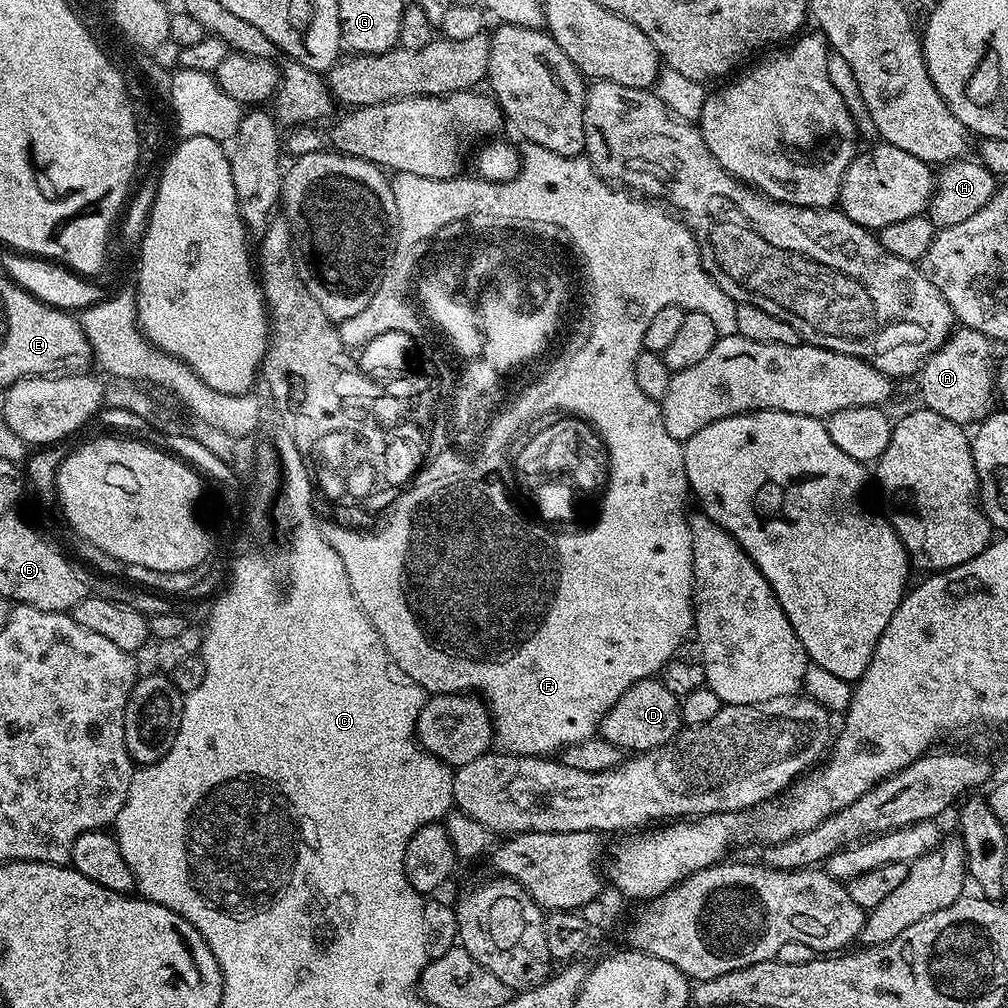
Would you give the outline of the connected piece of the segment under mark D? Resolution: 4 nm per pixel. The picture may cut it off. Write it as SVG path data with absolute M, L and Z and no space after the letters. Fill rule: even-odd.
M663 679L639 680L626 694L610 706L610 710L600 719L599 735L606 742L618 746L625 753L639 754L649 752L669 742L676 736L682 727L680 719L681 697L670 694L666 690Z

